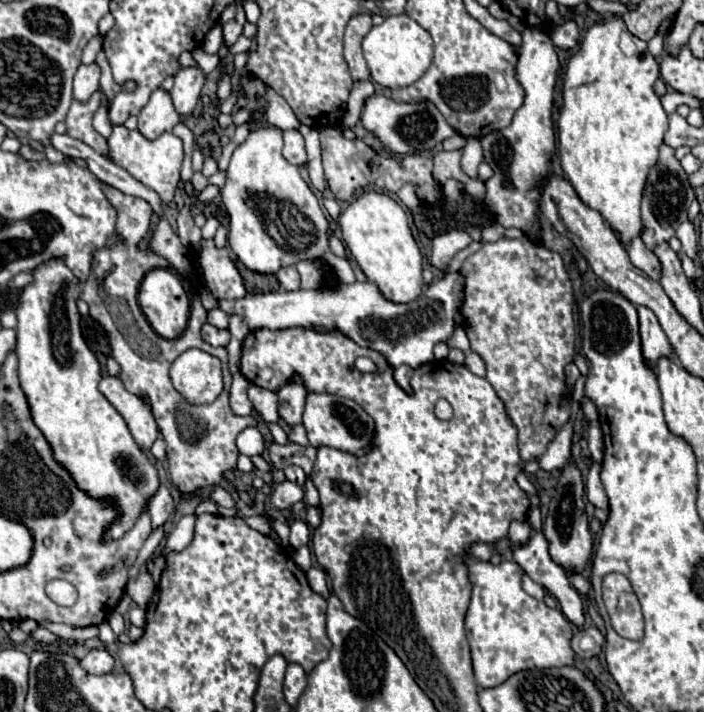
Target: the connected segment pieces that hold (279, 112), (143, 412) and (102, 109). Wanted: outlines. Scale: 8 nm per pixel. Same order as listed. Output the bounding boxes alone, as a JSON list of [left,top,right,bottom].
[[265,86,299,130],[99,376,159,448],[93,94,111,138]]

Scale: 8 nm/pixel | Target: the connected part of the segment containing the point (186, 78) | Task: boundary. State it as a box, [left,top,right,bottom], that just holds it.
[171,68,205,120]

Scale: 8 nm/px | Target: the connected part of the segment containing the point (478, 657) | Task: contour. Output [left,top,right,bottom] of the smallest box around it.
[465,556,575,688]

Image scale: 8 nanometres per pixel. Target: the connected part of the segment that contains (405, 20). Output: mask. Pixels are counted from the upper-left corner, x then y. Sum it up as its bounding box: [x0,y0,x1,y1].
[363,14,433,88]

